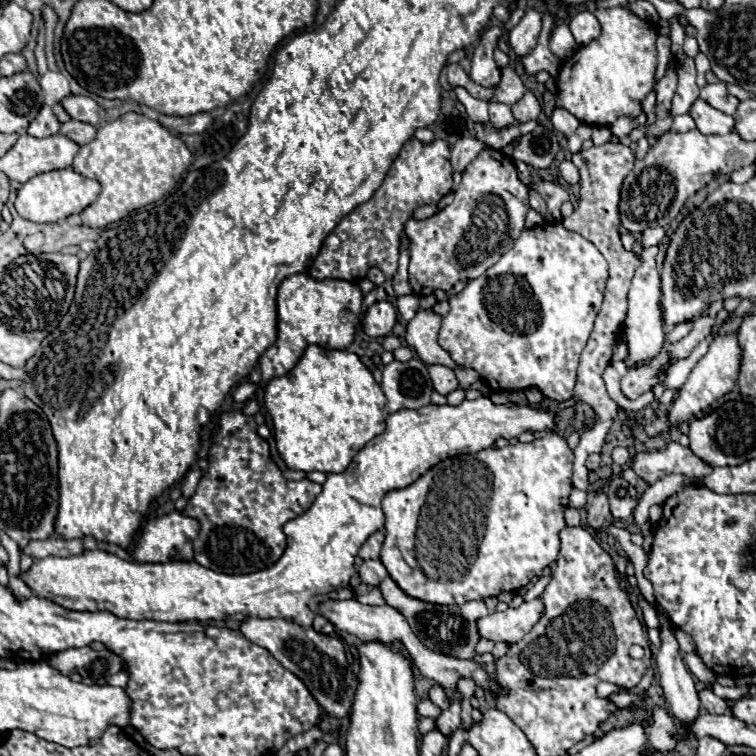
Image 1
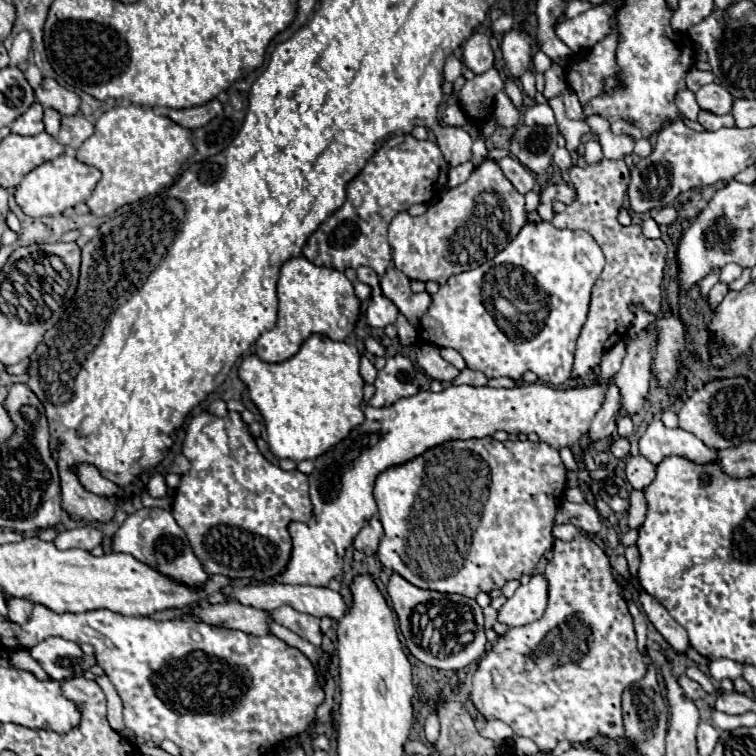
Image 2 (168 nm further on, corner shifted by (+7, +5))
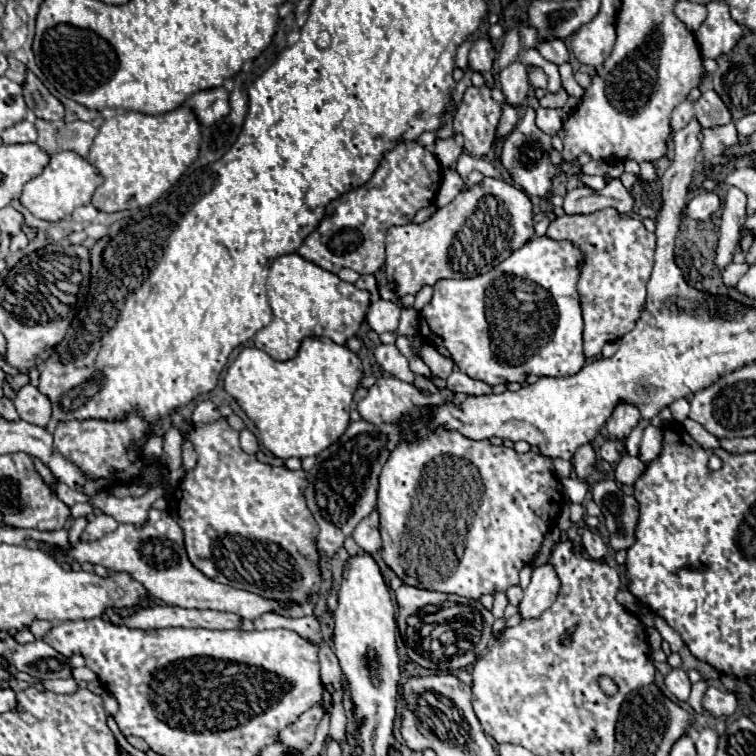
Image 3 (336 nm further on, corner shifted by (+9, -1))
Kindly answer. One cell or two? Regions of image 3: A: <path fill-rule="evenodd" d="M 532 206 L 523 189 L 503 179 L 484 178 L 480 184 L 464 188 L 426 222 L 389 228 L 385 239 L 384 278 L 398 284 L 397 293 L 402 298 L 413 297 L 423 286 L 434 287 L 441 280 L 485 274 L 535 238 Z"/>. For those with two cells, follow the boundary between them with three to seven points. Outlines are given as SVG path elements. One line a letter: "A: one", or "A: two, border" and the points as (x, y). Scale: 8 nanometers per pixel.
A: one

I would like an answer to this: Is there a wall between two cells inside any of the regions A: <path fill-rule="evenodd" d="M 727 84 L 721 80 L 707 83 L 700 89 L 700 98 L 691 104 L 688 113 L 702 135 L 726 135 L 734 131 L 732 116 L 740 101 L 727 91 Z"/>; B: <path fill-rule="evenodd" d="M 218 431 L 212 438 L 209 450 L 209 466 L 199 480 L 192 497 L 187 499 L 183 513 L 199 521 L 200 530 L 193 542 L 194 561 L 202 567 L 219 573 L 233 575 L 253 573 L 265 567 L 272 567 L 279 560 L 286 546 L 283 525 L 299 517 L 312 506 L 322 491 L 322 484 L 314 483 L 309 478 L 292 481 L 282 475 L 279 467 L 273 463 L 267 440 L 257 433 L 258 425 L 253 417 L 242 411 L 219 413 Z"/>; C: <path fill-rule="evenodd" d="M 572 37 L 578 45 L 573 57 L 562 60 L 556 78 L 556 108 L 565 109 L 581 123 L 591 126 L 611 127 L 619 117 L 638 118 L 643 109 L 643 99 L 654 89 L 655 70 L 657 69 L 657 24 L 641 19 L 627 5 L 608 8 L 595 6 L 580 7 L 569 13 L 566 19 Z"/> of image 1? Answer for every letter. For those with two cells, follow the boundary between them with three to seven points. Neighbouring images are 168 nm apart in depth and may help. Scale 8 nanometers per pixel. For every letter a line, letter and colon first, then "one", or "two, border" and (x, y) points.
A: two, border (700, 98), (714, 108), (731, 116)
B: one
C: two, border (592, 9), (591, 12), (600, 25), (600, 32), (586, 44), (578, 46)

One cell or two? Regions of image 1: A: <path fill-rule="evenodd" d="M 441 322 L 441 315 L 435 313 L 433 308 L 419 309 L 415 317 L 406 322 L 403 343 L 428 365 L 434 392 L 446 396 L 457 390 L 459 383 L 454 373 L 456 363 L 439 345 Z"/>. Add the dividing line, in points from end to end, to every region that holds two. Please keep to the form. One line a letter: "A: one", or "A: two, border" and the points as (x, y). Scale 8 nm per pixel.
A: two, border (428, 366), (436, 363), (443, 364), (453, 370)

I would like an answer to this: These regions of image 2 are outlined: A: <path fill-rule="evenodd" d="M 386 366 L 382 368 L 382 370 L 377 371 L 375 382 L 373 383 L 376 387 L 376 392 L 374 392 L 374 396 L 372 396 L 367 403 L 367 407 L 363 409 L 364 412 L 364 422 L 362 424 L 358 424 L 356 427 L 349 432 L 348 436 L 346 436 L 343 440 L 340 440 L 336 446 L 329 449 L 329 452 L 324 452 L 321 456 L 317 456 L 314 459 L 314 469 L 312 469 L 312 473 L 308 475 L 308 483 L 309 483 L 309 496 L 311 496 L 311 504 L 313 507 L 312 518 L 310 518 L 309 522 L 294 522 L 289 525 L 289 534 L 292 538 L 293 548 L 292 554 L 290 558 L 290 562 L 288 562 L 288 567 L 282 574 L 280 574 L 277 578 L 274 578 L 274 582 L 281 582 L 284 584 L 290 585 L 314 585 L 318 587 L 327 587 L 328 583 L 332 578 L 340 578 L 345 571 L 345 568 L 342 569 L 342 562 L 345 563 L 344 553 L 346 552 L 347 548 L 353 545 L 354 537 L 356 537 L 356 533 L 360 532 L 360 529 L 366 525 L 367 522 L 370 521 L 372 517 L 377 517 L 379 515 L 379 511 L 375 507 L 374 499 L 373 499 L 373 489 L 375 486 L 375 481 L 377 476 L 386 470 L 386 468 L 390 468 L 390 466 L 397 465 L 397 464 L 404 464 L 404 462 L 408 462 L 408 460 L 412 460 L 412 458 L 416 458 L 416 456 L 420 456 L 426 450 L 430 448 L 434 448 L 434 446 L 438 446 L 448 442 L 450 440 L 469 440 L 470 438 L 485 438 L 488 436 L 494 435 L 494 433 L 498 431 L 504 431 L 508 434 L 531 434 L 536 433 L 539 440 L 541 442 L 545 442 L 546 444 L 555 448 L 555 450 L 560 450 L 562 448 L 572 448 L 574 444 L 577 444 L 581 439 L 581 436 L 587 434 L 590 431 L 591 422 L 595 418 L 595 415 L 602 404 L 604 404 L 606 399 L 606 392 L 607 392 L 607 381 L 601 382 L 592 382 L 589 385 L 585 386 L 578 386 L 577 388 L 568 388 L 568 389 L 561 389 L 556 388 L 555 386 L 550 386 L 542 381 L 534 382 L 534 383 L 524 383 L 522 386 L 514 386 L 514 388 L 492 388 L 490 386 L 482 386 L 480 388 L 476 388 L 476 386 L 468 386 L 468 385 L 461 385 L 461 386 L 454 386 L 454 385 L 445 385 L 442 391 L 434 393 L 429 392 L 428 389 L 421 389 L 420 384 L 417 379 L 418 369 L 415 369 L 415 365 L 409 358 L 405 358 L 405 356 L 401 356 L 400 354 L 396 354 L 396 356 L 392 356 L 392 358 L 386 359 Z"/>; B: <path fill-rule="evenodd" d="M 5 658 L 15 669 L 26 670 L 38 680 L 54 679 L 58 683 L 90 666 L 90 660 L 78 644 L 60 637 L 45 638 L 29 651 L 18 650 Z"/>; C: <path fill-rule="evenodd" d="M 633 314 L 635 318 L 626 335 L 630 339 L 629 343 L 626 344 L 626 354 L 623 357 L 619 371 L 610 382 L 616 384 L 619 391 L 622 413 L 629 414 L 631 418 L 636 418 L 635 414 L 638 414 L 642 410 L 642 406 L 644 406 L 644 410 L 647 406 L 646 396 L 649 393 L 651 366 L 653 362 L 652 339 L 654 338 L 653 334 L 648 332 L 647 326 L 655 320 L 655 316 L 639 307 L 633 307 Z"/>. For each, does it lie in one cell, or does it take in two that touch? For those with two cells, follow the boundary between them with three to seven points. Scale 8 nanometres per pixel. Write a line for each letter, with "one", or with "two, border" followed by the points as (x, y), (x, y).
A: two, border (420, 388), (413, 395), (400, 397), (387, 406), (373, 407), (369, 404), (367, 405)
B: two, border (29, 651), (29, 655), (51, 678)
C: one

